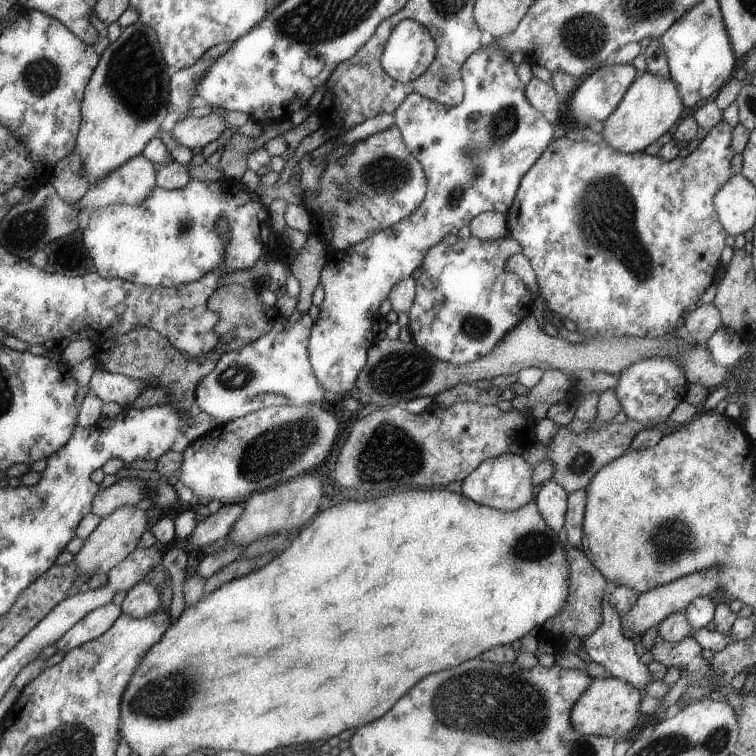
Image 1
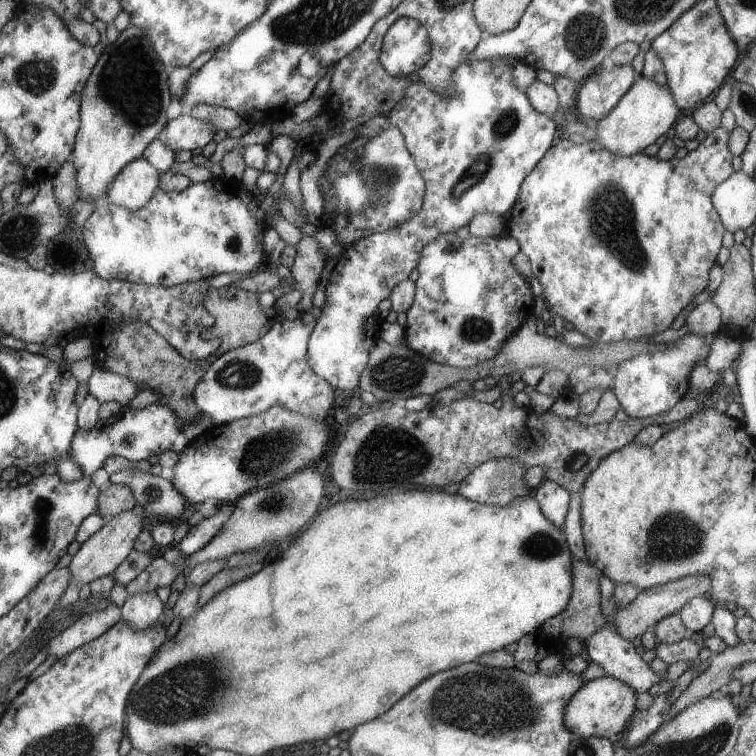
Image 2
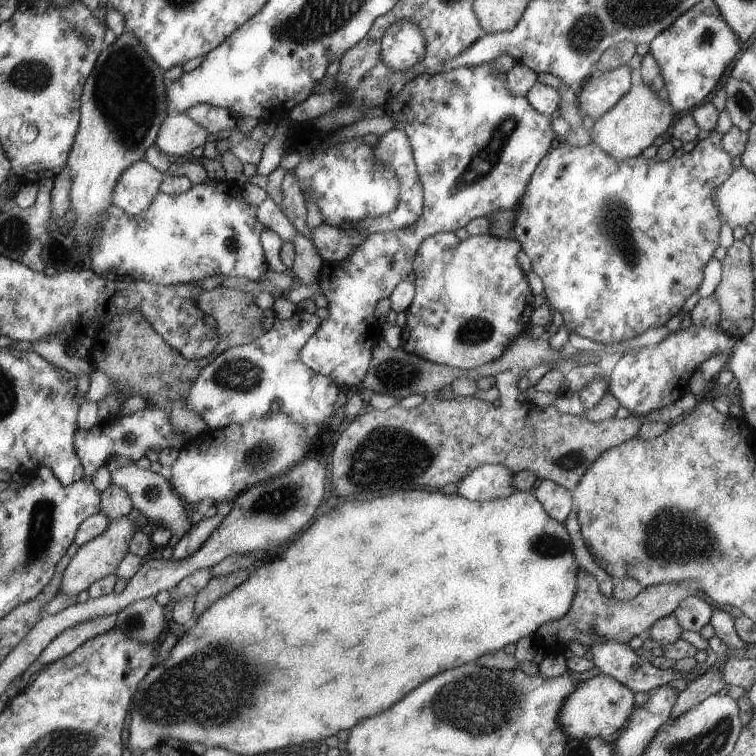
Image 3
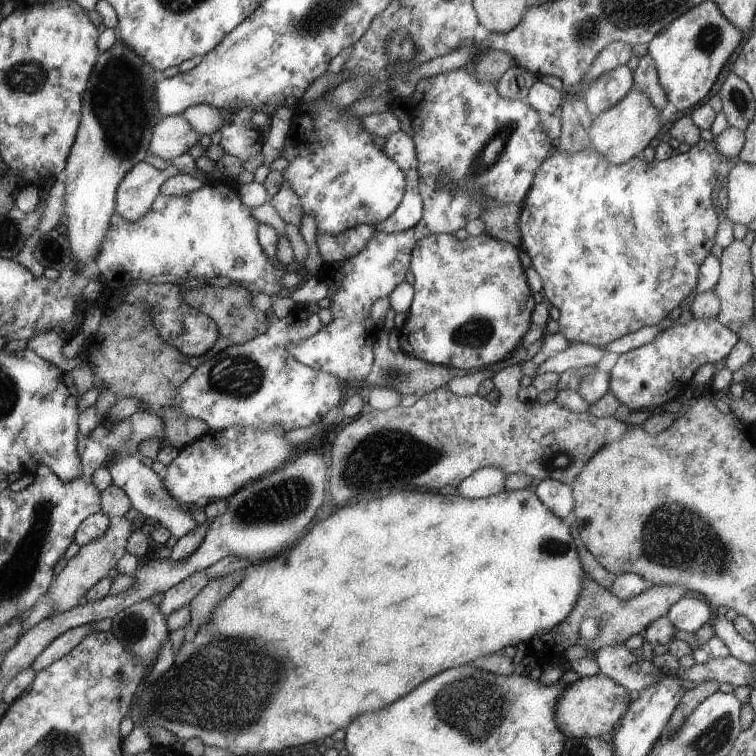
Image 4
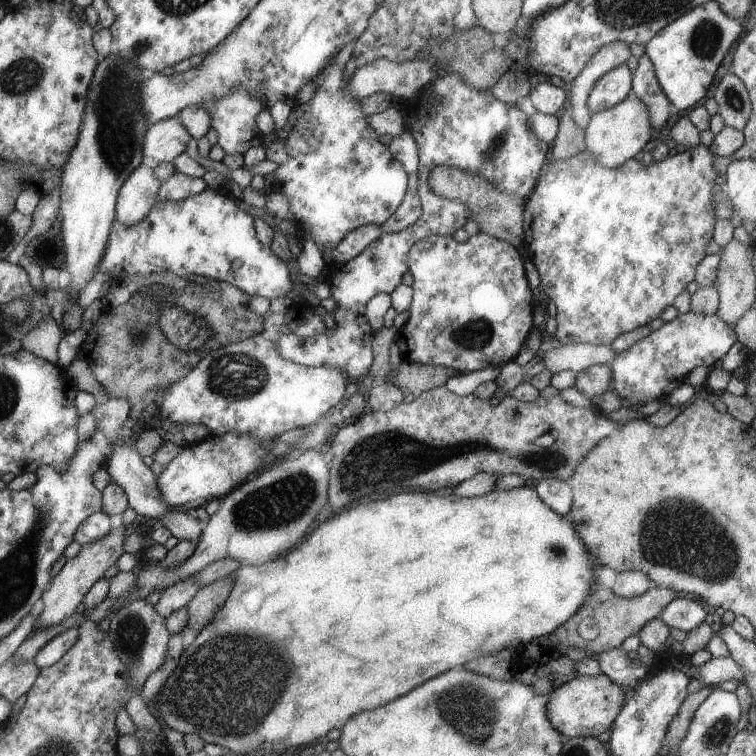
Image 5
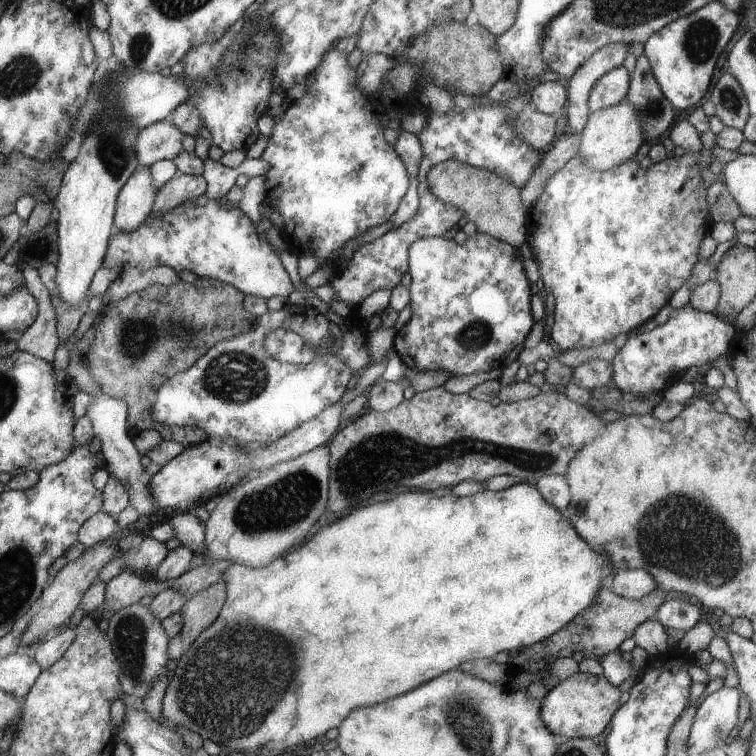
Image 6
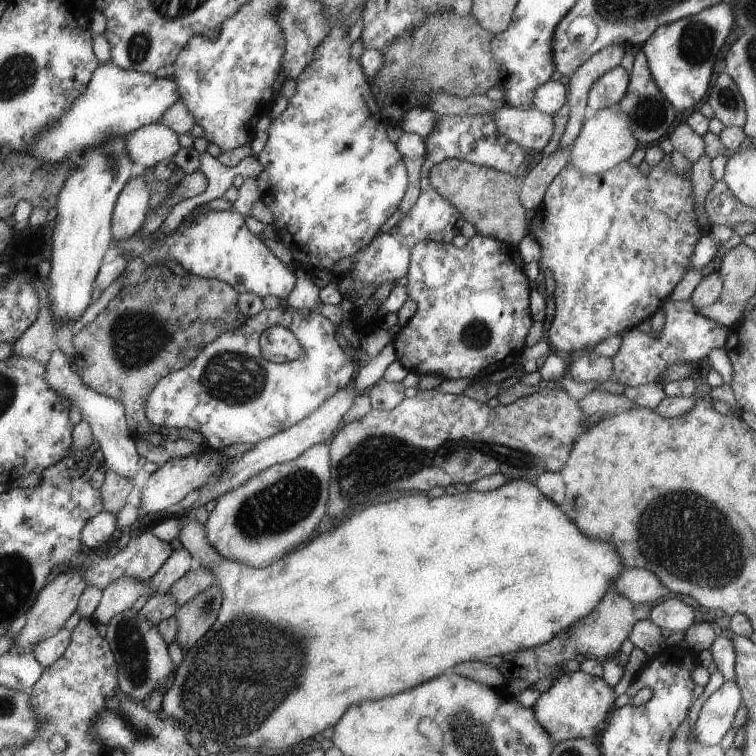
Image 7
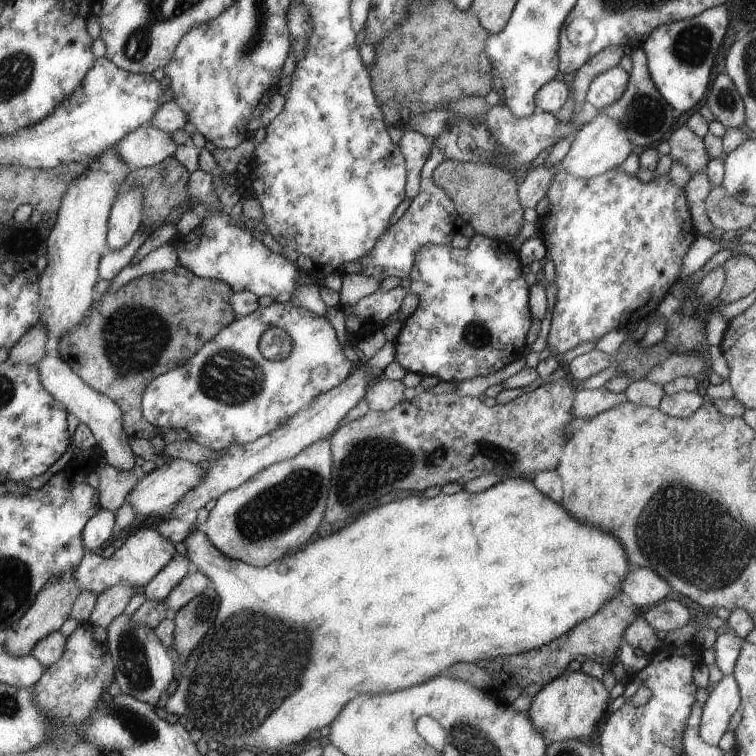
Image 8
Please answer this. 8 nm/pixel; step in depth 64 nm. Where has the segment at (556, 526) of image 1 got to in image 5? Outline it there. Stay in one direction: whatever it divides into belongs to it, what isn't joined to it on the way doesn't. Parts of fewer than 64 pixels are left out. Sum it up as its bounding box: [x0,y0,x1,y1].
[534,478,573,517]

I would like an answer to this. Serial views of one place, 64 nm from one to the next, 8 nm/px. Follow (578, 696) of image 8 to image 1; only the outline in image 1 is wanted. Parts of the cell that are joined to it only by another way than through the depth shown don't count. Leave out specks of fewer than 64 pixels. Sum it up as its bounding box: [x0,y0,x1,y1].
[572,677,640,743]

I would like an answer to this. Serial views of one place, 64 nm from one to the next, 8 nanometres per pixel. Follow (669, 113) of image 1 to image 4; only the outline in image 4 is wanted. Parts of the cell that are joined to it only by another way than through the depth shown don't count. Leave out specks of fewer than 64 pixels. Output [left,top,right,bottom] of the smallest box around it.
[588,87,662,164]

